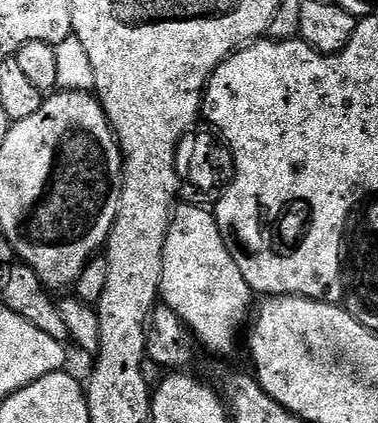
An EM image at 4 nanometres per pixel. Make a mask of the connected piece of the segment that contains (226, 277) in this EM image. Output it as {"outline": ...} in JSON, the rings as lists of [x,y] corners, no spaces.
{"outline":[[[178,206],[169,222],[167,241],[163,245],[163,277],[161,278],[160,298],[164,306],[175,309],[193,333],[194,340],[217,355],[225,355],[237,343],[237,334],[246,326],[254,306],[255,292],[249,288],[239,265],[235,265],[235,256],[229,252],[223,233],[217,224],[216,214],[212,210],[204,211],[201,207]]]}

